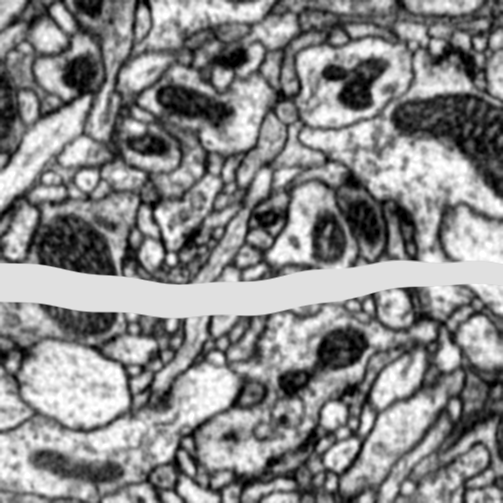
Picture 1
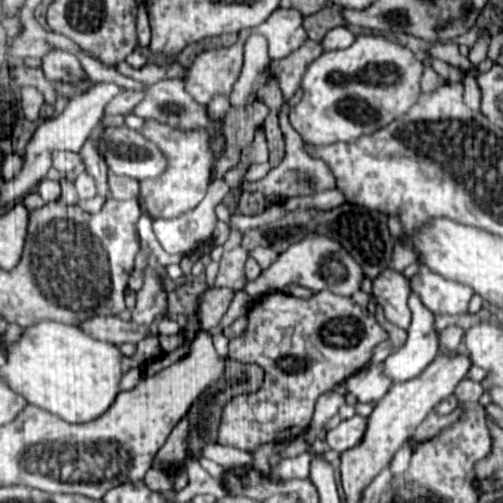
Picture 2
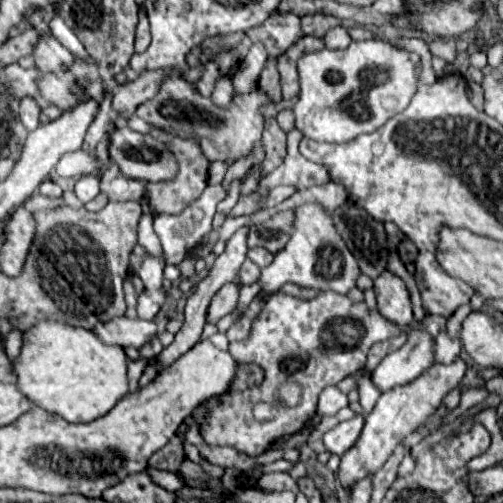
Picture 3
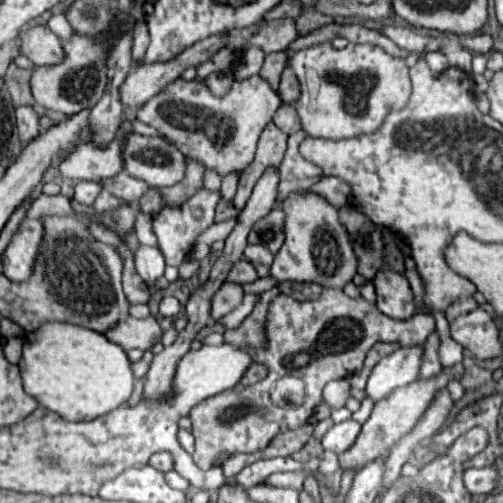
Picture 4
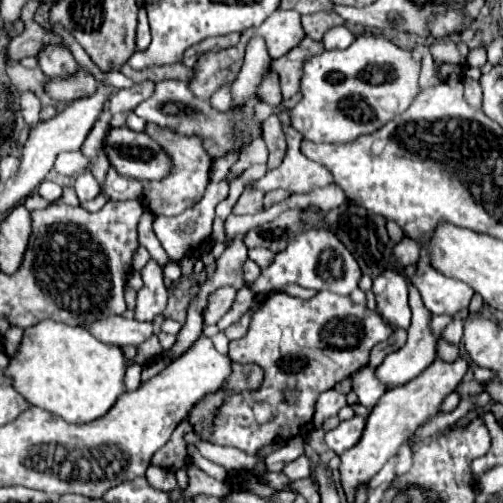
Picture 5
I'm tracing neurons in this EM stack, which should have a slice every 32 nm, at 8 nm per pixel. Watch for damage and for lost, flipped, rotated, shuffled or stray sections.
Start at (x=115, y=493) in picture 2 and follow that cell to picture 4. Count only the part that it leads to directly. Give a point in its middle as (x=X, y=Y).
(x=145, y=486)

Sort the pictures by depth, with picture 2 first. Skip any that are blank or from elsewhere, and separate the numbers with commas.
2, 5, 3, 1, 4

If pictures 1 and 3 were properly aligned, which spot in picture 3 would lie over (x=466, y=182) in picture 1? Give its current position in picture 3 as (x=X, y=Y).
(x=465, y=209)

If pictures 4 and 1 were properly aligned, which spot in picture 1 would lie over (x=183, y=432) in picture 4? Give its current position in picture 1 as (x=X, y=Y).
(x=183, y=451)

